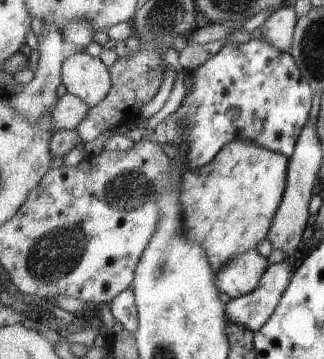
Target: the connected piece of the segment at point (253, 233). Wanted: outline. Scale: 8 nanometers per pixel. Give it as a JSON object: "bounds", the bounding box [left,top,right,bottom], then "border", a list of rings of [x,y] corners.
{"bounds":[180,140,290,274],"border":[[[233,140],[211,164],[182,173],[180,203],[185,215],[185,236],[207,250],[213,272],[219,274],[235,256],[257,250],[259,242],[267,239],[273,218],[284,199],[289,161],[290,157],[263,148],[260,144]]]}

